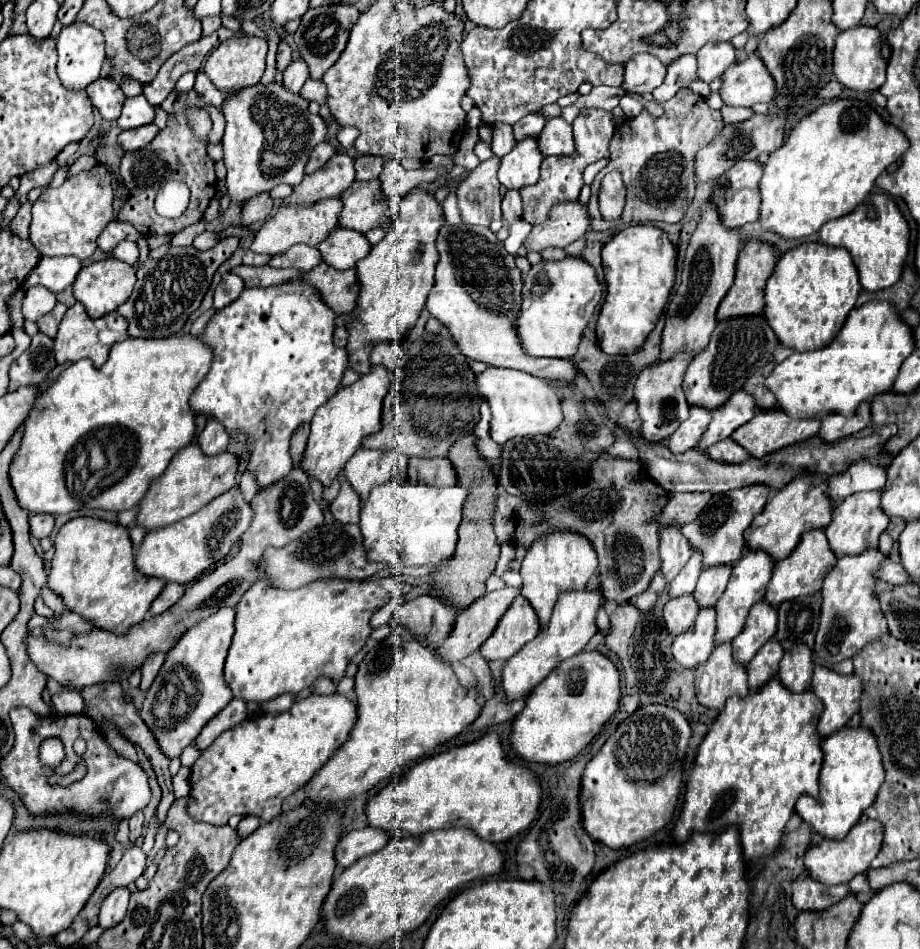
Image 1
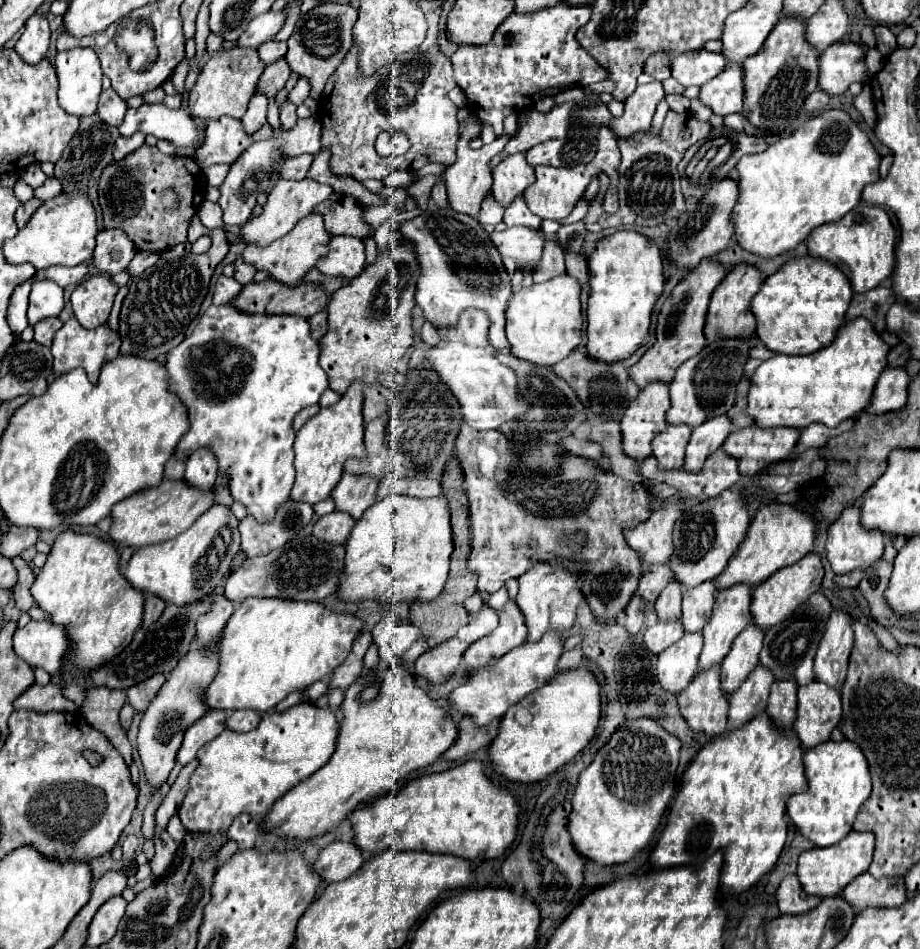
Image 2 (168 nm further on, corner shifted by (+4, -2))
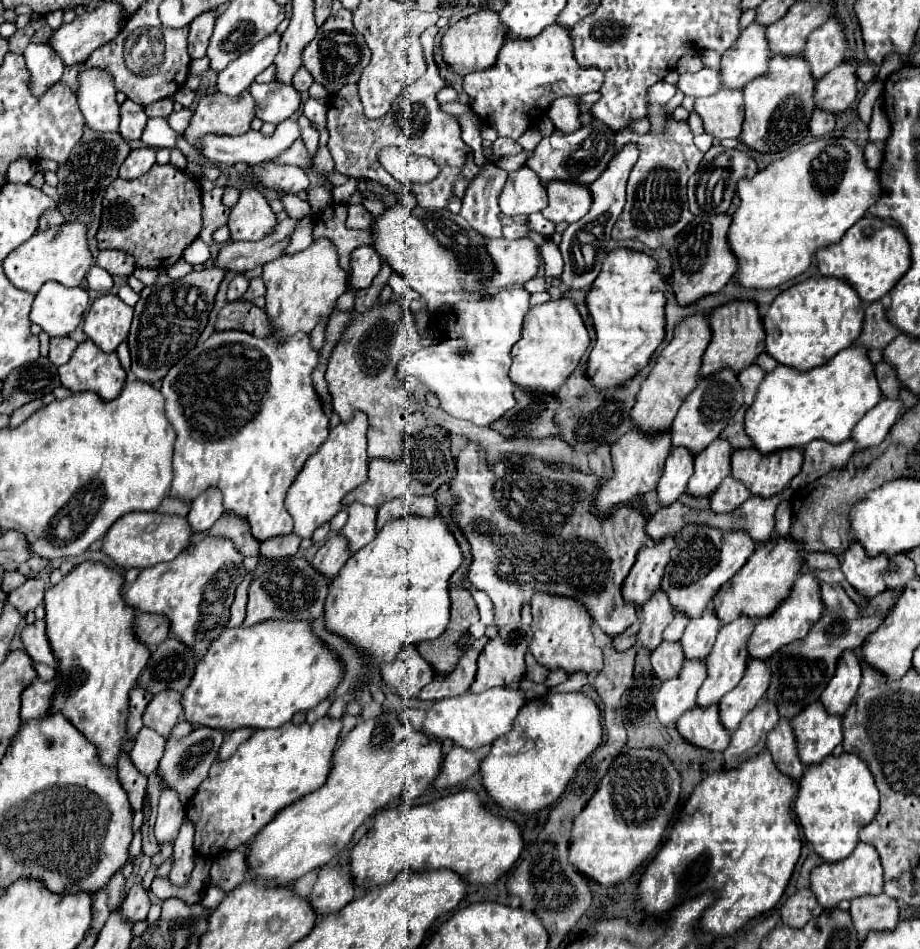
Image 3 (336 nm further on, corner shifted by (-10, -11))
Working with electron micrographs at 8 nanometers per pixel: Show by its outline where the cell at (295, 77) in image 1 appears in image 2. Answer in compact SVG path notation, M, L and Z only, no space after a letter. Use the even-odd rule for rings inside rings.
M283 102L281 104L281 124L285 126L285 130L293 128L297 124L297 114L295 114L295 104L291 102Z

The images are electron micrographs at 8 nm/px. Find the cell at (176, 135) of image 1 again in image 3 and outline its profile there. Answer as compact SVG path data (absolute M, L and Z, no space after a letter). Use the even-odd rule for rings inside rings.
M167 165L151 167L151 171L139 179L127 181L127 179L115 179L103 199L103 215L101 215L101 229L97 233L99 249L123 249L135 255L137 267L149 267L149 269L169 269L173 263L177 263L185 251L201 233L203 219L201 219L201 187L199 181L189 177L185 171Z

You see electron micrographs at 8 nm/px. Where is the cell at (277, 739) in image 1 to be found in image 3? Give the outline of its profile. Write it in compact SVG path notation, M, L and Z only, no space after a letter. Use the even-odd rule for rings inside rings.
M329 715L321 717L313 725L285 723L277 729L257 729L227 761L213 763L207 779L199 785L199 791L187 805L187 817L195 823L195 851L203 857L215 857L219 853L233 851L241 843L251 841L281 809L295 803L309 791L317 791L333 767L333 753L339 741L339 733L341 721Z

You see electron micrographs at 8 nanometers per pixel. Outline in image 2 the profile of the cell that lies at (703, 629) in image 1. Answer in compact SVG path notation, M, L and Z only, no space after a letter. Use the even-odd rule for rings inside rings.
M687 634L657 658L657 682L665 692L679 694L697 674L701 634Z

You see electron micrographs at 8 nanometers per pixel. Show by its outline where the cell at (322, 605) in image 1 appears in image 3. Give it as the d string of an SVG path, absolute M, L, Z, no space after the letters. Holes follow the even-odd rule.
M257 623L255 627L235 627L225 629L215 643L209 645L207 655L197 661L191 685L183 691L185 719L195 725L205 725L213 729L265 729L281 727L291 721L297 711L307 711L323 701L345 677L345 665L341 657L329 649L311 629L311 623Z

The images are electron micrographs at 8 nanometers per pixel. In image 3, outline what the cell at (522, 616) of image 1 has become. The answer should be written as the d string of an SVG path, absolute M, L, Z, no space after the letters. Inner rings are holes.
M519 627L515 631L499 631L479 655L479 669L473 693L491 689L493 685L509 685L525 675L525 653L531 643L531 629Z

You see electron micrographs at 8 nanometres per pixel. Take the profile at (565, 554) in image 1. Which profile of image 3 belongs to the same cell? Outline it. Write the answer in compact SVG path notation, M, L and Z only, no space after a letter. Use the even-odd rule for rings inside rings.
M535 593L531 599L531 611L533 611L533 641L529 643L531 653L535 659L549 667L557 669L563 667L567 673L575 671L601 671L603 667L603 655L601 647L597 647L593 639L593 619L587 615L587 607L573 603L573 599L561 597L561 595L547 595L547 593Z

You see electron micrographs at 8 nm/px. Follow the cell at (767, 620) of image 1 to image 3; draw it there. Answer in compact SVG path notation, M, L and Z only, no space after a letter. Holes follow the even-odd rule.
M749 659L739 685L719 701L721 721L727 731L735 731L739 727L741 719L767 693L767 683L771 683L771 671L767 671L767 663L763 659Z

